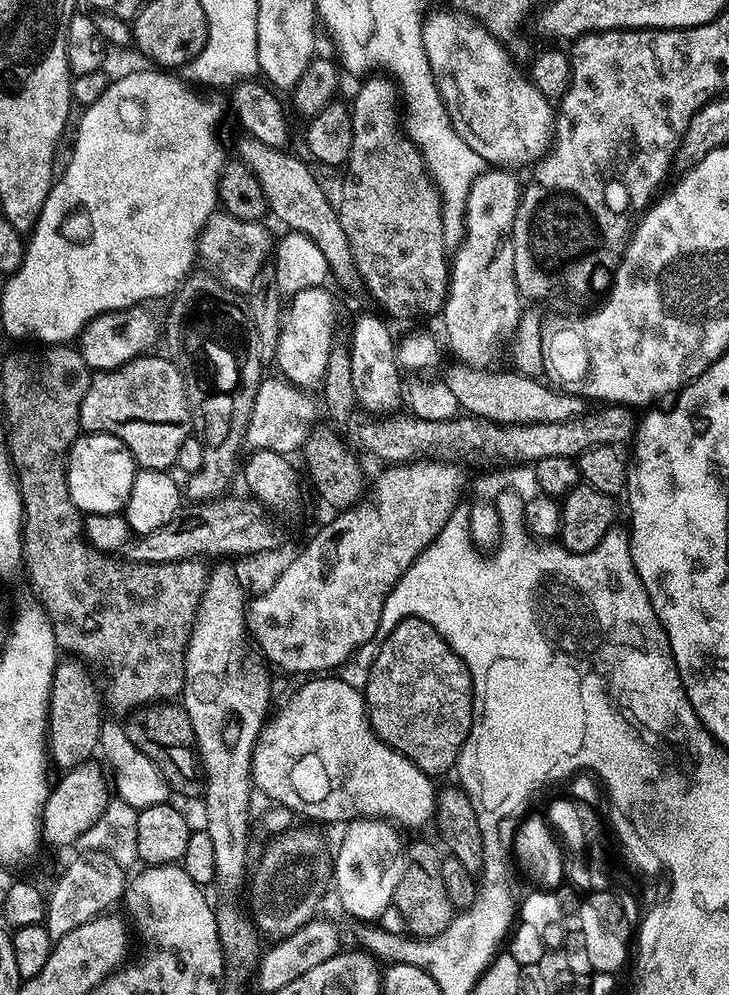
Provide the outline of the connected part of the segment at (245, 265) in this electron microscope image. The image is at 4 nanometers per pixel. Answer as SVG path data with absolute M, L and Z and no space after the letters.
M223 210L213 212L200 231L198 256L205 260L218 278L233 292L243 293L244 287L255 285L256 276L269 263L274 252L274 237L264 229L263 223L255 220L239 220Z

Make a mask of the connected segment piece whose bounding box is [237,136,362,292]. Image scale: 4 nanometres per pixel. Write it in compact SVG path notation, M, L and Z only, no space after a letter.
M249 136L243 139L238 146L239 159L259 178L271 215L274 214L289 231L310 238L314 245L322 250L332 280L336 279L348 292L361 291L360 271L350 250L350 238L346 238L346 230L342 230L337 205L328 201L328 196L324 193L323 186L316 181L315 174L308 169L306 163L288 150L268 147Z

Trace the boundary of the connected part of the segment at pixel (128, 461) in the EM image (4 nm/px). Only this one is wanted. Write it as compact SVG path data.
M105 432L77 436L68 452L68 485L70 498L81 513L123 513L134 486L138 465L130 450L118 438Z

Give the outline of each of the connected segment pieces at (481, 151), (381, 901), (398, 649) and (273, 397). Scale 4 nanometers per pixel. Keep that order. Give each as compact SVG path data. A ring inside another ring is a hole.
M448 12L425 15L422 40L455 133L494 168L517 170L542 160L555 139L553 103L516 68L501 41L475 20Z
M361 818L347 825L340 849L334 852L334 892L340 904L360 922L379 921L383 911L393 905L398 882L406 863L406 840L391 823L381 818Z
M411 616L398 622L393 632L379 641L380 649L372 660L368 681L362 684L364 704L368 707L377 738L384 740L395 752L414 762L427 776L439 778L443 772L451 773L456 767L462 746L472 725L472 675L458 654L425 620Z
M283 378L276 380L261 379L258 394L254 394L254 406L250 410L248 435L244 438L243 447L252 452L270 450L279 456L288 456L292 452L299 453L304 447L309 430L317 419L318 404L308 397L295 384L289 384Z

